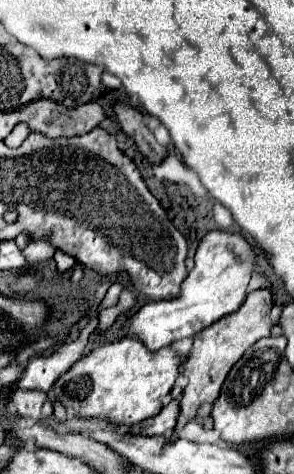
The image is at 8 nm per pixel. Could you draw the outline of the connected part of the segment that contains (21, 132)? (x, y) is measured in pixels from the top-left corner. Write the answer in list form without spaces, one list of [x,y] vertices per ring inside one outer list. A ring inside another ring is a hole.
[[[20,122],[20,124],[18,124],[18,126],[16,126],[8,136],[6,136],[6,140],[4,140],[4,142],[6,142],[8,146],[20,146],[20,144],[22,144],[22,140],[24,140],[28,134],[30,134],[28,126],[26,126],[24,122]]]

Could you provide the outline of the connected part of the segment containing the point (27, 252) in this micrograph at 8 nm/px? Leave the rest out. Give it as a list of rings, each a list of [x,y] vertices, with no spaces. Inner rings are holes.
[[[36,240],[36,242],[28,242],[28,246],[22,252],[30,264],[42,264],[54,256],[56,248],[46,240]]]

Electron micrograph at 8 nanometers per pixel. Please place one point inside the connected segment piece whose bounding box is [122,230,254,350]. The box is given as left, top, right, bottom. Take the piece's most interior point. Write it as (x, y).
(216, 286)

